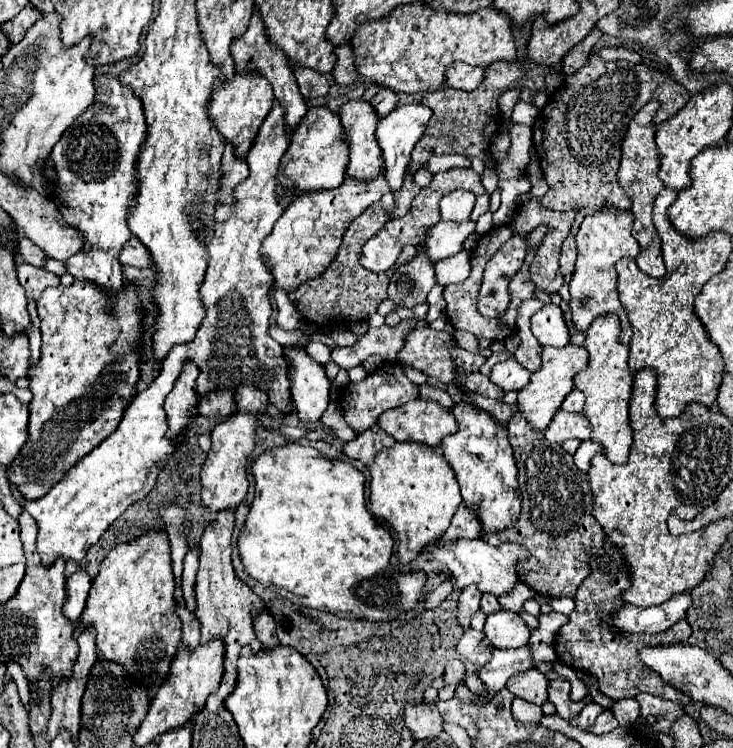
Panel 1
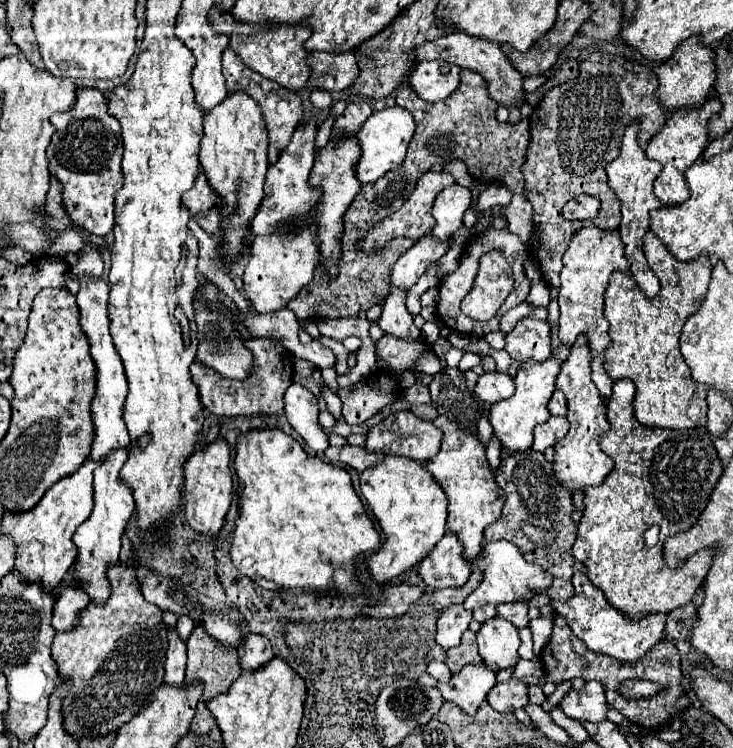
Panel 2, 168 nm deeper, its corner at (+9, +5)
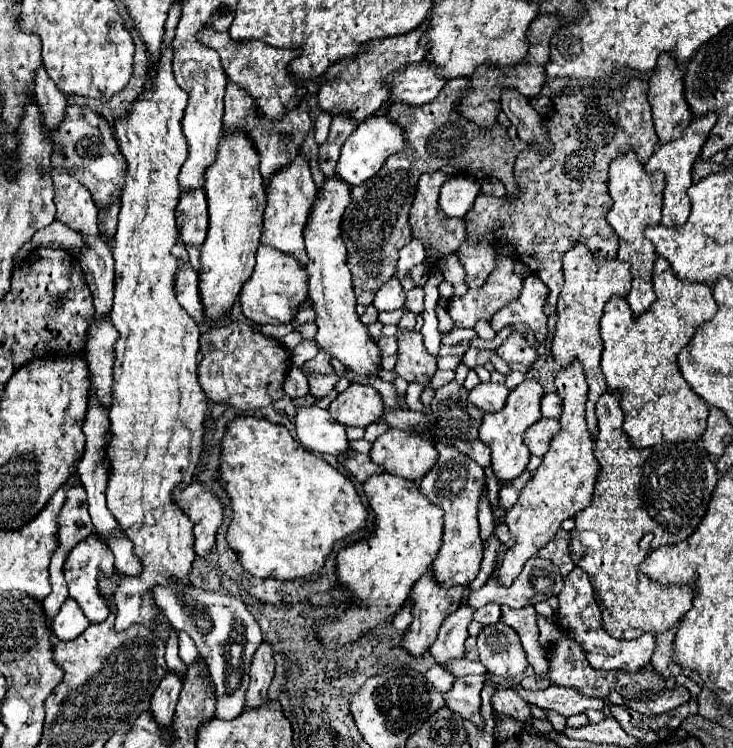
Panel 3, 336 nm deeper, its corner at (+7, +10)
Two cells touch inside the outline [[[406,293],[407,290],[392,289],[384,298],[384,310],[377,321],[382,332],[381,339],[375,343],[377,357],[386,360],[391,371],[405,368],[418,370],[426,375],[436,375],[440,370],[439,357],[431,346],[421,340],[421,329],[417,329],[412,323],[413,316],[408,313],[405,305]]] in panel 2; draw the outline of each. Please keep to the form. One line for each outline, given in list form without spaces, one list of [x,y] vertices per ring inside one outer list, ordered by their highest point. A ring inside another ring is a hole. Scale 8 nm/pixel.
[[[392,289],[384,298],[378,326],[382,333],[399,337],[403,341],[421,340],[421,329],[412,323],[413,316],[406,309],[407,290]]]
[[[382,333],[381,339],[375,344],[378,359],[386,360],[391,371],[405,368],[436,375],[440,370],[439,357],[423,340],[408,342]]]

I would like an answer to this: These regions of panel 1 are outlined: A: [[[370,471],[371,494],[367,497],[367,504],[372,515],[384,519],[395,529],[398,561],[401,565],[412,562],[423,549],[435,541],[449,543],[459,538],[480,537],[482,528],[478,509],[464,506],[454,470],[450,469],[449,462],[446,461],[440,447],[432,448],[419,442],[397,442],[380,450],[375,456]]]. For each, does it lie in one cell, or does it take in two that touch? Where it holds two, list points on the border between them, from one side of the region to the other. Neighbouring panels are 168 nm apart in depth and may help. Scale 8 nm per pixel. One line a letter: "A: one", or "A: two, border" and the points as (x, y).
A: two, border (462, 503), (454, 511), (450, 524), (440, 536), (440, 540)

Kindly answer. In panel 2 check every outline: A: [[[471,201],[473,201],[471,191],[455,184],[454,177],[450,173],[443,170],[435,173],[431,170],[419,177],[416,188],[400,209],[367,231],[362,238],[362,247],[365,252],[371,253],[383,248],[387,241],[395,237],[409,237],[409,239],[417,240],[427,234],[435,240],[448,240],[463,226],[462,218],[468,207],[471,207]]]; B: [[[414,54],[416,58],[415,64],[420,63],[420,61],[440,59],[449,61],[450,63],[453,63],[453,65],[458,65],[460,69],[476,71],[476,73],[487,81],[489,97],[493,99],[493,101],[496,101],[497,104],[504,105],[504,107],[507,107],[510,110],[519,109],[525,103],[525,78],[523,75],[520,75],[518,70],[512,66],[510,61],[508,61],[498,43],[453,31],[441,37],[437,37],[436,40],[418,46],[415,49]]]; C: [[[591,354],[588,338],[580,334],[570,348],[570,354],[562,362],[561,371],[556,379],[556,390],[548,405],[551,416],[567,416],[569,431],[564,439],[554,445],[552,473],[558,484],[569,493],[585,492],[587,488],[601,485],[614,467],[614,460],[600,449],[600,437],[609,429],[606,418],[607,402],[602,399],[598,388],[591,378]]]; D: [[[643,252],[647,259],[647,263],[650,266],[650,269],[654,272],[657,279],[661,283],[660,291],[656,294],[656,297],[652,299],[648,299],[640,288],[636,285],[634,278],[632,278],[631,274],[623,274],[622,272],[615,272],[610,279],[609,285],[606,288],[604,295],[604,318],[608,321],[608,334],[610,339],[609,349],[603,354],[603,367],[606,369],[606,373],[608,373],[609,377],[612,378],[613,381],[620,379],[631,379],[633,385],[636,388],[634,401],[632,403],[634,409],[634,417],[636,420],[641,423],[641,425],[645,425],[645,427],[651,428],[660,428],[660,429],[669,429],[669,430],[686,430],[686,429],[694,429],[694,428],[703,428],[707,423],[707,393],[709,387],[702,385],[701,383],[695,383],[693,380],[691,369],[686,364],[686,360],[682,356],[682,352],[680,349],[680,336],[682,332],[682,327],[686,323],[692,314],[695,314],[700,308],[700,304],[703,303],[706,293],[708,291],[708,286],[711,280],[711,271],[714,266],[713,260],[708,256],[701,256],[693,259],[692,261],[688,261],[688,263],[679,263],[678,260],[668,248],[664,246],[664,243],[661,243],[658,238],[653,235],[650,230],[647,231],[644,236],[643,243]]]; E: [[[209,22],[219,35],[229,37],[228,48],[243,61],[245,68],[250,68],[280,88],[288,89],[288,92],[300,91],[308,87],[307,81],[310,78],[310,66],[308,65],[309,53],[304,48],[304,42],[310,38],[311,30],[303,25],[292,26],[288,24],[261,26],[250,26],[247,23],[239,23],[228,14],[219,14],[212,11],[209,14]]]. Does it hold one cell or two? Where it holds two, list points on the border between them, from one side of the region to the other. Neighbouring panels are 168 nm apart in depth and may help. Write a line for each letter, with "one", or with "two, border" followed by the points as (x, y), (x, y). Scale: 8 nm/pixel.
A: two, border (454, 184), (446, 186), (433, 200), (431, 213), (435, 224), (430, 234)
B: one
C: two, border (556, 390), (559, 390), (565, 397), (567, 415)
D: one
E: one

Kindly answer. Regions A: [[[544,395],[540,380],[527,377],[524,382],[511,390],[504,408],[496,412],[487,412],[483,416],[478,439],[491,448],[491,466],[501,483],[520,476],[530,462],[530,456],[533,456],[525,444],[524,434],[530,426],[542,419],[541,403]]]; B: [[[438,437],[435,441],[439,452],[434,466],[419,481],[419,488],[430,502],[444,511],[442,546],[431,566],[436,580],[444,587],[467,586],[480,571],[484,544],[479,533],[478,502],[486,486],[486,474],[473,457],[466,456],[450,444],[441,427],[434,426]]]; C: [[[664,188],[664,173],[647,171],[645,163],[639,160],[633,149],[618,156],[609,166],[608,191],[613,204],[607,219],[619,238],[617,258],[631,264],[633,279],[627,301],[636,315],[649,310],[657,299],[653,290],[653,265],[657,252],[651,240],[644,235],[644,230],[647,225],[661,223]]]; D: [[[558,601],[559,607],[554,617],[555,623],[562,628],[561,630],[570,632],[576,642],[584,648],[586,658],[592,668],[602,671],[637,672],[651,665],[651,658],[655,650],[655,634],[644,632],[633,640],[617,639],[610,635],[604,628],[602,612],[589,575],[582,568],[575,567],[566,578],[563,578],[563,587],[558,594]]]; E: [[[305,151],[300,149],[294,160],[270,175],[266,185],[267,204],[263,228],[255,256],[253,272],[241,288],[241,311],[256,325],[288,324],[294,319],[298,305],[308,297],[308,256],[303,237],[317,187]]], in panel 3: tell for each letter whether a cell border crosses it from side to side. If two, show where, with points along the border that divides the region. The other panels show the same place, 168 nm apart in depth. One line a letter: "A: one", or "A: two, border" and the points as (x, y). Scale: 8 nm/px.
A: one
B: one
C: one
D: one
E: two, border (261, 243), (266, 243), (277, 247), (281, 251), (291, 253), (306, 265)

